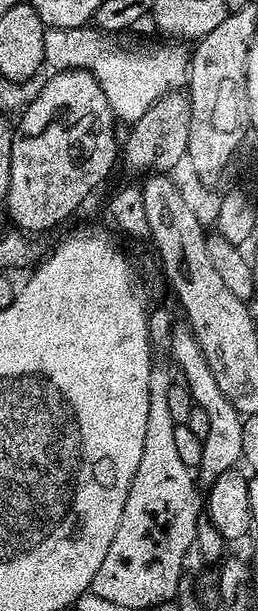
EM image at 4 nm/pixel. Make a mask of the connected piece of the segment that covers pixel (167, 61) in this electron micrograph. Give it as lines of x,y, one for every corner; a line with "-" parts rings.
85,25
82,27
49,27
44,32
44,40
46,41
46,49
44,50
44,62
51,68
53,72
58,71
89,71
93,77
98,81
98,85
102,85
102,93
106,93
106,101
110,105
113,116
121,124
128,123
127,125
135,125
138,121
138,117
142,117
142,113
146,113
146,109
150,109
150,105
154,105
154,101
158,101
164,95
169,95
170,92
185,86
188,77
188,68
190,66
190,55
187,50
183,51
183,46
172,45
176,47
127,47
124,43
119,43
119,38
105,37
101,32
93,29
91,26

